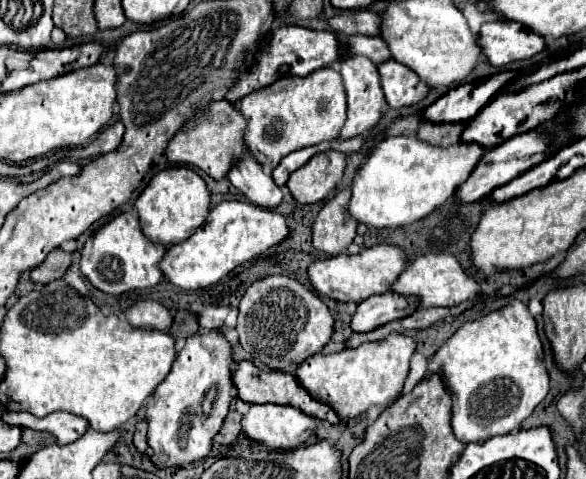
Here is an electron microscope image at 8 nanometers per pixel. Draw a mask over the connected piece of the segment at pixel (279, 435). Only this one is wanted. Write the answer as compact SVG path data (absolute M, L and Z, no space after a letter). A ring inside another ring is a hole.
M251 404L243 416L243 432L271 450L293 450L313 434L313 416L301 414L293 406Z

